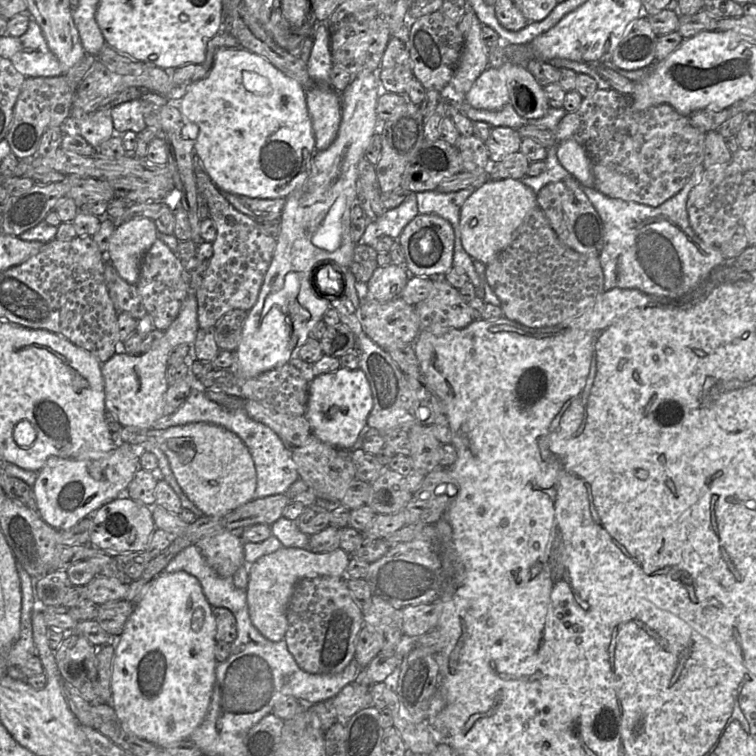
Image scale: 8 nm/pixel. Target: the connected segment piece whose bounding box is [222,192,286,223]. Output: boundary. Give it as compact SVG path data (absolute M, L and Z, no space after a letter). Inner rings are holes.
M222 192L223 196L239 212L258 223L281 218L286 198L260 199Z

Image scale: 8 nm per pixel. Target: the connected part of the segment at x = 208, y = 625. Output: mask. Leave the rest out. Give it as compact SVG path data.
M178 571L173 573L162 572L147 584L147 590L140 598L130 617L125 623L121 635L115 641L115 655L113 660L112 682L111 682L111 706L113 706L118 718L124 728L140 739L146 740L160 748L190 738L194 730L203 722L213 693L215 684L215 670L217 661L215 659L215 635L216 624L212 614L213 607L207 601L199 580L193 575Z

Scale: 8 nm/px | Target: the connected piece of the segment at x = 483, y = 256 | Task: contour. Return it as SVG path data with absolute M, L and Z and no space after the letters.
M490 179L478 186L460 210L461 243L473 260L489 264L515 237L515 232L526 216L536 207L536 193L521 180Z

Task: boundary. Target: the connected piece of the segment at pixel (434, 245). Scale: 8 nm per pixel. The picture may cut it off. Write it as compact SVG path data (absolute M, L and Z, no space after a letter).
M418 213L399 236L406 259L407 271L411 276L443 277L453 267L455 235L452 225L435 214Z

